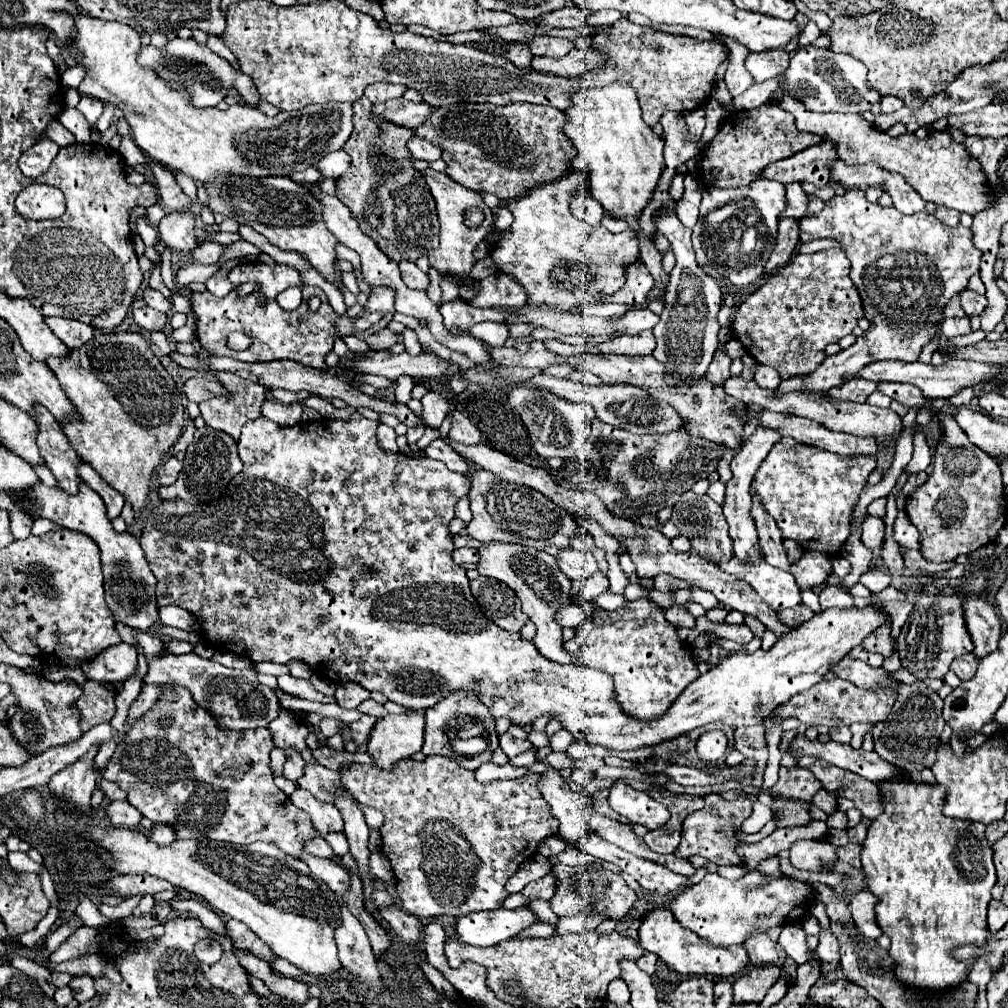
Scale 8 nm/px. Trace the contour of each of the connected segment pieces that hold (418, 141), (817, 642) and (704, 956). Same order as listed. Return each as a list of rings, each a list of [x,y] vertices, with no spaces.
[[[413,137],[407,147],[411,149],[415,159],[423,159],[423,161],[437,161],[437,159],[441,159],[441,149],[431,145],[429,141],[425,141],[421,137]]]
[[[353,413],[349,421],[331,421],[331,419],[317,419],[307,423],[297,423],[293,427],[281,427],[267,417],[257,417],[255,421],[249,421],[239,437],[239,457],[243,461],[243,471],[233,477],[231,485],[223,493],[223,497],[211,501],[209,505],[183,505],[183,501],[163,501],[161,505],[151,509],[151,515],[145,519],[145,531],[141,537],[141,547],[145,551],[147,563],[157,577],[157,603],[159,605],[177,605],[183,607],[199,617],[203,621],[203,631],[207,641],[219,649],[237,653],[241,657],[247,657],[251,661],[273,661],[273,663],[289,663],[293,659],[305,661],[315,675],[327,677],[335,683],[359,683],[367,691],[379,691],[389,701],[399,703],[407,709],[425,709],[435,705],[437,701],[445,699],[453,691],[465,691],[475,695],[491,713],[493,719],[507,717],[513,725],[525,727],[533,723],[541,715],[553,715],[571,735],[573,739],[587,741],[591,745],[601,745],[611,751],[625,751],[625,749],[637,749],[641,745],[655,745],[661,741],[669,741],[673,737],[679,737],[691,729],[703,727],[707,723],[725,723],[733,729],[757,725],[763,717],[767,717],[779,703],[787,701],[791,695],[805,691],[819,683],[855,645],[861,645],[861,641],[873,633],[877,627],[881,627],[889,615],[881,611],[877,605],[867,605],[863,609],[849,607],[849,609],[825,609],[821,613],[815,613],[809,621],[803,621],[801,625],[789,629],[783,633],[777,643],[769,649],[757,649],[753,653],[747,651],[733,651],[725,659],[721,659],[715,667],[711,667],[707,673],[703,673],[697,681],[693,681],[671,705],[671,709],[665,713],[663,719],[655,721],[655,725],[639,725],[639,721],[631,721],[619,705],[613,701],[613,681],[607,673],[595,671],[591,667],[583,665],[563,665],[549,661],[539,653],[531,641],[523,639],[519,633],[509,633],[497,627],[491,619],[483,615],[479,609],[475,597],[469,589],[469,579],[465,571],[451,559],[453,553],[453,539],[447,533],[447,523],[455,517],[453,509],[457,501],[471,489],[471,481],[465,475],[449,471],[441,461],[421,457],[411,459],[403,453],[387,453],[377,447],[375,431],[379,427],[379,421],[367,419],[361,413]]]
[[[655,909],[655,911],[645,915],[645,919],[643,919],[641,927],[639,927],[639,945],[645,951],[651,951],[651,953],[659,955],[661,961],[669,969],[673,969],[677,973],[685,973],[685,975],[731,977],[731,975],[739,975],[749,963],[749,955],[747,955],[747,949],[743,945],[733,945],[731,949],[715,947],[709,941],[699,939],[693,931],[681,927],[671,917],[669,909]]]

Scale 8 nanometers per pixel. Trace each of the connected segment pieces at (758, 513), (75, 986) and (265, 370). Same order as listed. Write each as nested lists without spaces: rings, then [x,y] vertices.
[[[751,491],[751,495],[753,495],[751,517],[755,517],[755,525],[757,525],[757,533],[759,533],[759,541],[761,541],[761,549],[763,549],[765,561],[769,565],[775,565],[777,569],[791,571],[791,563],[787,559],[787,551],[783,547],[783,537],[779,533],[779,527],[763,511],[763,507],[759,505],[759,497],[755,497],[753,491]]]
[[[81,975],[81,977],[75,977],[69,987],[73,989],[73,995],[75,995],[75,1001],[77,1003],[85,1003],[87,999],[91,999],[95,995],[95,977],[91,975]]]
[[[171,353],[171,359],[177,361],[181,367],[185,369],[195,369],[195,371],[203,371],[203,369],[213,369],[213,371],[233,371],[237,373],[239,377],[243,379],[249,379],[249,381],[255,381],[267,389],[287,389],[287,391],[309,391],[311,395],[317,395],[317,397],[323,397],[323,399],[343,399],[347,405],[351,407],[369,407],[377,413],[391,413],[395,415],[401,423],[405,423],[407,427],[415,427],[417,423],[421,423],[419,417],[415,417],[407,405],[403,403],[387,403],[379,397],[367,397],[363,395],[359,389],[351,387],[351,383],[345,383],[341,381],[339,377],[327,373],[327,371],[317,371],[317,369],[311,369],[311,367],[305,367],[297,361],[289,361],[289,359],[281,359],[281,361],[267,361],[267,363],[243,363],[243,361],[237,361],[237,359],[231,359],[231,357],[211,357],[209,361],[199,361],[195,355],[193,357],[185,357],[181,353]]]

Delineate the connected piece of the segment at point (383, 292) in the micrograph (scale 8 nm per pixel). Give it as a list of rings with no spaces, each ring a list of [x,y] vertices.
[[[371,287],[371,297],[369,297],[367,307],[363,309],[363,315],[365,315],[365,313],[381,313],[383,319],[381,319],[379,323],[371,325],[371,327],[369,327],[369,333],[375,333],[375,331],[387,327],[387,323],[391,321],[393,313],[395,313],[395,309],[393,309],[393,299],[395,299],[395,297],[393,297],[391,289],[383,289],[383,287],[375,289],[375,287]]]

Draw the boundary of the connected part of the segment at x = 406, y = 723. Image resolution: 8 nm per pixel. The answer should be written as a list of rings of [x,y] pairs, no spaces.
[[[407,711],[401,715],[385,715],[371,729],[367,751],[377,767],[391,769],[399,759],[407,759],[421,751],[423,745],[423,711]]]

